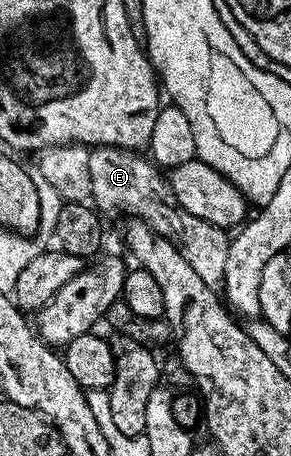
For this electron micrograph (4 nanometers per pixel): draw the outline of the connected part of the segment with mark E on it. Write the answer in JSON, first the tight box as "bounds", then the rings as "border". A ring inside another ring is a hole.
{"bounds":[89,146,230,288],"border":[[[95,146],[89,151],[89,166],[93,193],[91,202],[98,211],[108,215],[122,210],[130,214],[130,219],[145,222],[181,251],[183,260],[195,268],[203,284],[217,288],[224,283],[230,235],[220,226],[199,220],[199,216],[191,216],[187,208],[177,203],[168,177],[144,153],[118,146]]]}

